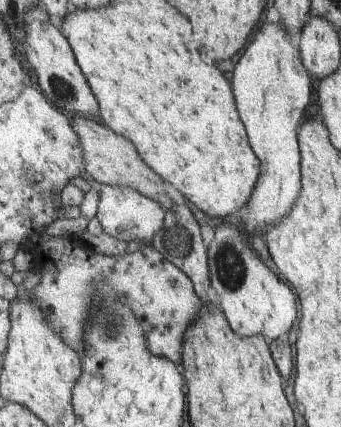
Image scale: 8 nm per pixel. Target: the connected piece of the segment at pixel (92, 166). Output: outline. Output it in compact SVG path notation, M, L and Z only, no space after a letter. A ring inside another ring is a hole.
M70 115L70 122L78 134L79 142L83 149L86 172L101 185L117 185L122 187L135 187L144 195L159 201L165 210L173 205L173 200L165 192L165 184L160 174L157 174L141 158L137 147L123 135L111 130L105 124L95 123L95 120L83 115ZM162 178L162 179L161 179Z

